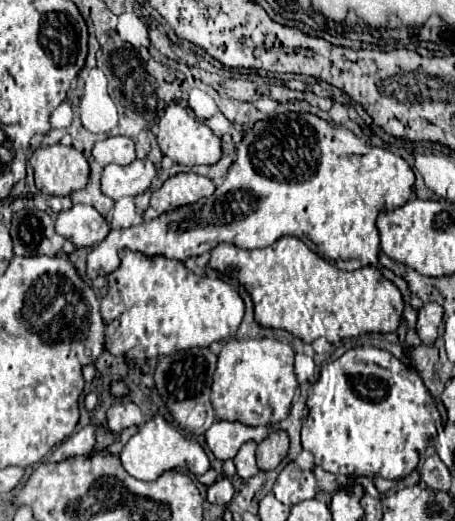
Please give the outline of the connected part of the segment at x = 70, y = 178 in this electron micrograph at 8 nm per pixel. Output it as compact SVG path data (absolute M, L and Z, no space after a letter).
M55 144L55 146L47 146L47 148L37 148L31 156L31 166L35 170L37 188L43 194L51 194L51 196L71 196L73 192L81 190L89 180L89 164L87 164L85 156L79 150L75 150L73 146Z

